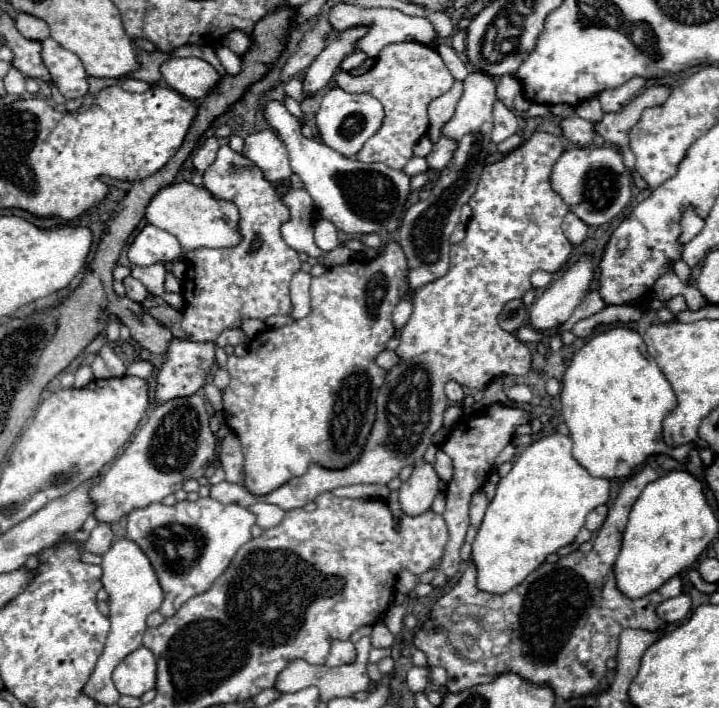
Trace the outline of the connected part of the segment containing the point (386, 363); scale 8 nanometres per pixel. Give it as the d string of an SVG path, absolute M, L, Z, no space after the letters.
M384 350L384 352L380 352L380 354L376 356L376 364L378 364L380 368L384 368L384 370L394 368L398 362L400 362L400 358L398 358L398 354L392 352L392 350Z

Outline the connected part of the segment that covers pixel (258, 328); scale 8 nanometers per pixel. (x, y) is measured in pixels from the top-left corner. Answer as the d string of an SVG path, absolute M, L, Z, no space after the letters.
M244 320L244 322L242 322L242 330L244 330L244 334L246 334L248 338L258 336L264 328L266 328L264 322L256 322L256 320Z

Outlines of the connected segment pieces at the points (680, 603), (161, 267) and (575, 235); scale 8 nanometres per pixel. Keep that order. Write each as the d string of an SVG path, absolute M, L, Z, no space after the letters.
M680 594L676 598L670 598L670 600L664 600L658 608L656 608L656 614L660 620L664 620L666 624L676 624L680 620L684 620L690 612L690 606L692 606L692 600L688 594Z
M158 262L154 266L134 266L130 276L138 278L152 294L164 296L164 274L166 274L166 264Z
M568 212L566 218L564 218L564 222L562 222L562 230L564 230L566 238L568 238L574 246L578 246L578 244L582 244L582 240L586 238L588 226L586 226L578 216L574 216L572 212Z

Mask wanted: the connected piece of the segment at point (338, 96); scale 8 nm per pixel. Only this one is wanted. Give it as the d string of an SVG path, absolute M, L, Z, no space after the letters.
M332 88L322 98L320 110L316 114L316 126L324 144L334 148L344 156L356 156L362 150L364 142L380 128L384 118L382 104L370 94L348 94L342 88Z

